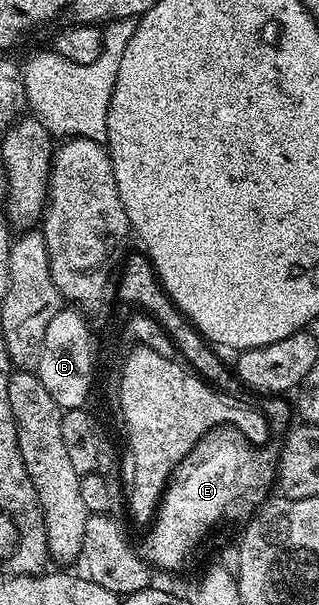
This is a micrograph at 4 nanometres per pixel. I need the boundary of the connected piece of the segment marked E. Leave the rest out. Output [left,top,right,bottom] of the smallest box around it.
[137,424,281,569]

